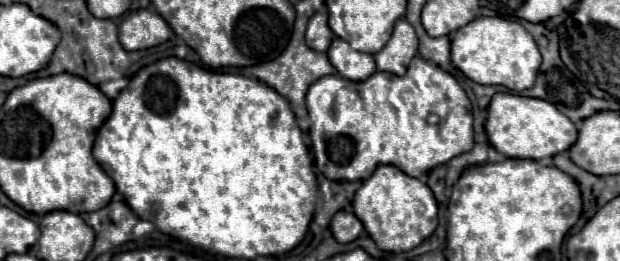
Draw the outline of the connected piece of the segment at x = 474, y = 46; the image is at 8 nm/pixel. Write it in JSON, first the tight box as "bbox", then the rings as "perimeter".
{"bbox":[451,16,541,92],"perimeter":[[[502,16],[479,17],[451,36],[451,62],[477,84],[505,86],[513,92],[521,92],[535,84],[541,54],[533,36],[519,20]]]}

